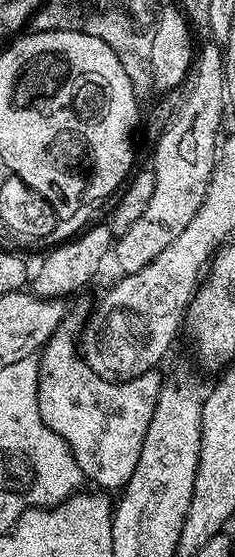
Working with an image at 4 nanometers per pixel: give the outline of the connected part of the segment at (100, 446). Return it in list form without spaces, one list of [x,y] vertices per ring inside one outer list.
[[[86,302],[72,306],[55,334],[42,347],[38,358],[38,403],[44,424],[68,444],[83,477],[89,483],[95,482],[98,485],[95,487],[103,491],[118,492],[128,480],[132,480],[132,472],[136,472],[136,460],[140,460],[140,448],[144,448],[144,436],[148,433],[148,424],[152,424],[152,412],[156,412],[156,400],[162,391],[164,378],[158,375],[157,369],[127,382],[109,382],[104,376],[96,376],[83,360],[80,349],[82,327],[86,325],[91,309],[91,303]]]

